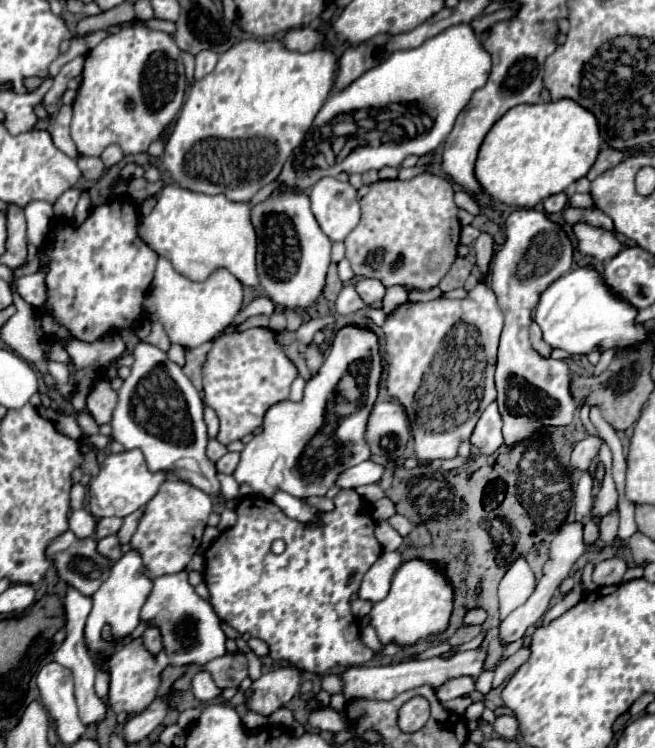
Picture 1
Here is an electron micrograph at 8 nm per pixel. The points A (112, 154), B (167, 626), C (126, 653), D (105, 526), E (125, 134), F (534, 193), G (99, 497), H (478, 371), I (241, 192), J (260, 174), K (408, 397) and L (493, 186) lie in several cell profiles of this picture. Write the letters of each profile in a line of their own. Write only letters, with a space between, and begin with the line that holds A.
A
B
C
D
E
F L
G
H K
I J

